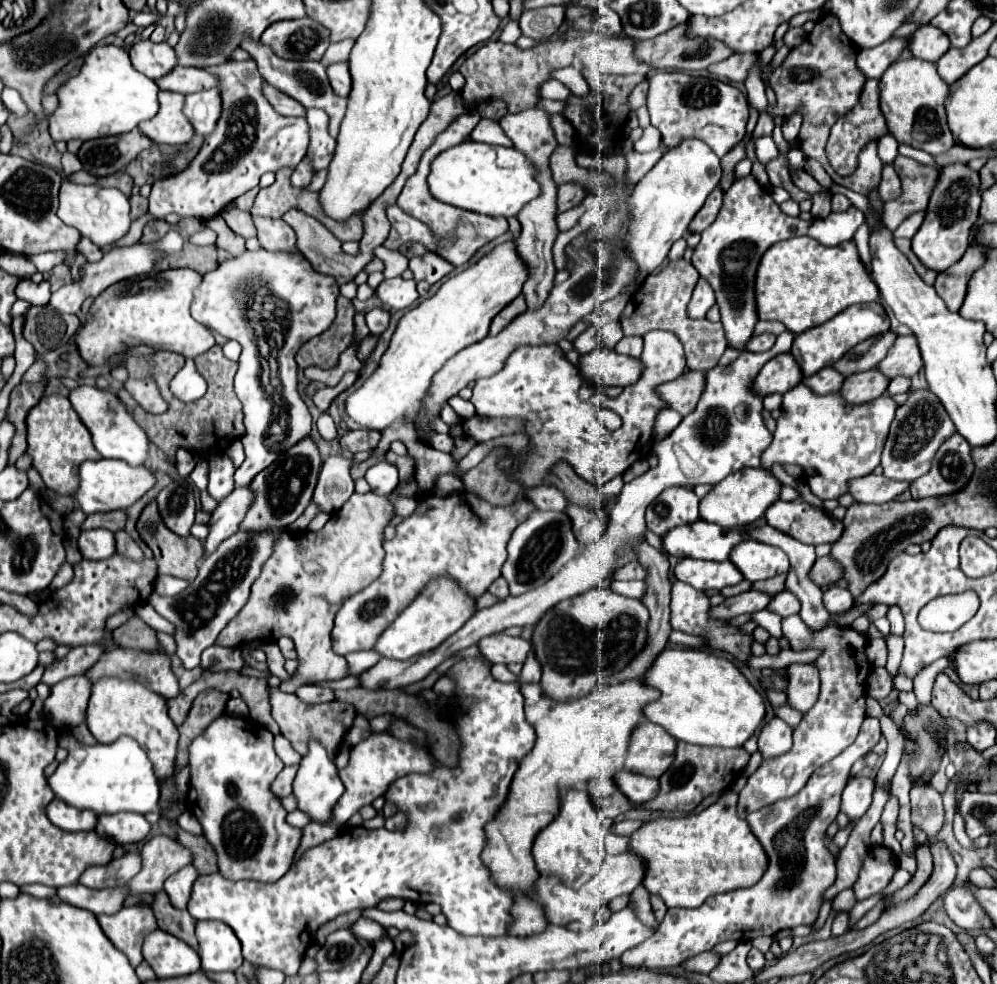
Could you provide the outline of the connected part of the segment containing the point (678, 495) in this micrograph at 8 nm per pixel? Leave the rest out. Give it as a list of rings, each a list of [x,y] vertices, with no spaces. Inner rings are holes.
[[[671,486],[647,506],[645,518],[647,528],[663,538],[669,530],[699,520],[699,498],[691,488]]]

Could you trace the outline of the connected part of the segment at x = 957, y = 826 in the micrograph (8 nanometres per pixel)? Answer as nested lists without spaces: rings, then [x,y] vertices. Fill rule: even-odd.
[[[955,808],[953,832],[955,832],[955,838],[959,840],[959,844],[961,844],[961,846],[965,846],[965,848],[975,848],[975,846],[973,846],[973,842],[971,842],[971,839],[967,838],[967,834],[965,834],[965,820],[963,820],[963,816],[959,814],[959,808]]]

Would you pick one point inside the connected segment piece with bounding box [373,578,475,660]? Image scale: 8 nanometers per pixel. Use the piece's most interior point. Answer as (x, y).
(443, 608)

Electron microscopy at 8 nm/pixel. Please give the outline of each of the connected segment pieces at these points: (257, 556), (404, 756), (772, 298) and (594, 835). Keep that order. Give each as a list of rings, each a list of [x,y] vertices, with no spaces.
[[[239,530],[237,534],[233,534],[233,538],[227,538],[217,548],[217,554],[211,554],[201,562],[199,576],[185,592],[177,596],[161,596],[157,590],[153,590],[147,598],[147,604],[151,604],[163,618],[167,618],[175,626],[175,654],[187,670],[199,666],[201,652],[215,644],[219,632],[241,610],[241,604],[247,602],[251,584],[273,552],[273,538],[275,534],[245,534],[243,530]]]
[[[381,732],[381,734],[371,734],[367,740],[359,742],[357,746],[353,746],[351,750],[351,758],[349,758],[349,766],[345,770],[339,772],[341,776],[341,782],[345,784],[345,792],[343,796],[337,800],[337,804],[333,806],[333,812],[331,812],[331,818],[323,824],[319,822],[313,822],[313,824],[307,824],[303,828],[303,840],[301,840],[301,850],[297,850],[297,854],[303,854],[305,848],[309,846],[317,846],[329,838],[335,838],[337,836],[337,830],[345,828],[347,820],[365,804],[371,804],[375,798],[383,796],[387,786],[405,776],[405,774],[411,774],[411,772],[429,772],[433,768],[433,760],[429,754],[425,754],[421,748],[415,748],[413,744],[407,744],[407,742],[401,742],[393,736],[389,736],[387,732]]]
[[[797,236],[773,244],[757,270],[759,320],[779,320],[793,334],[831,320],[853,304],[879,300],[879,286],[871,280],[853,240],[837,246],[821,246],[809,236]]]
[[[569,788],[563,790],[559,812],[551,824],[547,824],[535,838],[533,860],[541,874],[557,874],[567,886],[579,888],[589,878],[595,876],[599,864],[605,860],[605,836],[613,820],[599,814],[589,798],[587,788]]]

